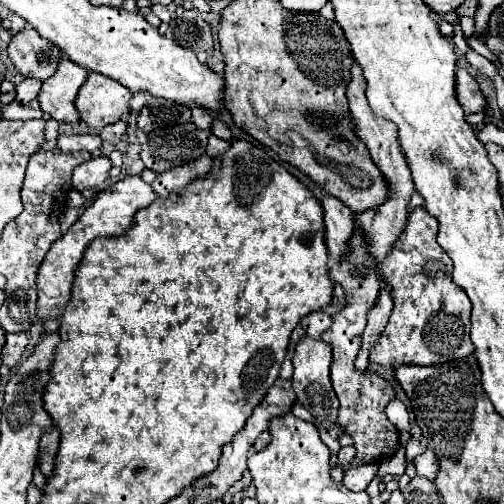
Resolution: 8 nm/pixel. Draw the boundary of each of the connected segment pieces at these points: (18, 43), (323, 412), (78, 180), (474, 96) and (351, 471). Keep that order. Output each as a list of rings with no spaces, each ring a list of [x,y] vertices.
[[[26,26],[8,44],[8,56],[24,78],[46,80],[54,74],[56,62],[62,52],[54,48],[54,44],[50,44],[48,40],[42,40],[42,36],[34,32],[34,28]]]
[[[304,336],[296,346],[292,364],[294,364],[292,386],[294,386],[296,398],[302,402],[302,406],[306,406],[310,410],[316,424],[324,426],[326,430],[332,428],[332,424],[334,424],[334,420],[338,416],[338,398],[336,398],[336,394],[332,390],[332,382],[330,382],[332,348],[322,340],[314,340],[314,338]]]
[[[106,156],[92,158],[92,160],[88,160],[88,162],[84,162],[84,164],[74,168],[74,172],[72,172],[72,186],[76,190],[96,188],[96,186],[100,186],[108,178],[110,168],[112,168],[112,162]]]
[[[458,68],[458,72],[456,72],[456,92],[458,92],[458,102],[466,114],[486,110],[486,106],[488,106],[486,96],[480,92],[478,82],[462,68]]]
[[[362,464],[352,466],[344,472],[344,486],[352,492],[362,492],[378,474],[378,464]]]

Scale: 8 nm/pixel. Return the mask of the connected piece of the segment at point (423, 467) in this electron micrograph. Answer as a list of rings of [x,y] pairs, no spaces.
[[[426,450],[424,454],[416,456],[414,458],[414,466],[416,466],[416,472],[428,480],[436,480],[438,472],[440,472],[440,466],[438,466],[438,458],[432,450]]]

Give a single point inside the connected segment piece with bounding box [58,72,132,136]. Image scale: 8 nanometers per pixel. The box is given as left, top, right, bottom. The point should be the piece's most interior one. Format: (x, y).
(102, 101)

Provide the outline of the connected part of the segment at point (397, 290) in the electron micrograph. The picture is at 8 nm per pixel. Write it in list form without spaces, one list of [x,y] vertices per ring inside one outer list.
[[[418,206],[410,212],[408,224],[382,264],[382,276],[392,286],[394,308],[378,340],[370,348],[370,360],[382,366],[418,364],[432,366],[448,360],[466,358],[474,352],[470,340],[470,300],[462,288],[452,282],[450,256],[436,242],[438,222]]]

